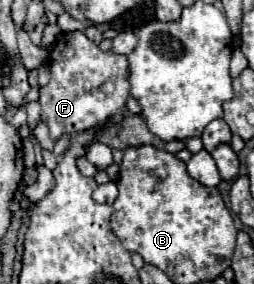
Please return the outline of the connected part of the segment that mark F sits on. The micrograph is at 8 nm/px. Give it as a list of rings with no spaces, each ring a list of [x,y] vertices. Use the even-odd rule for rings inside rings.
[[[66,32],[50,48],[50,82],[40,88],[42,120],[48,124],[50,138],[82,132],[104,120],[122,114],[128,100],[128,58],[112,50],[104,52],[84,32]]]

